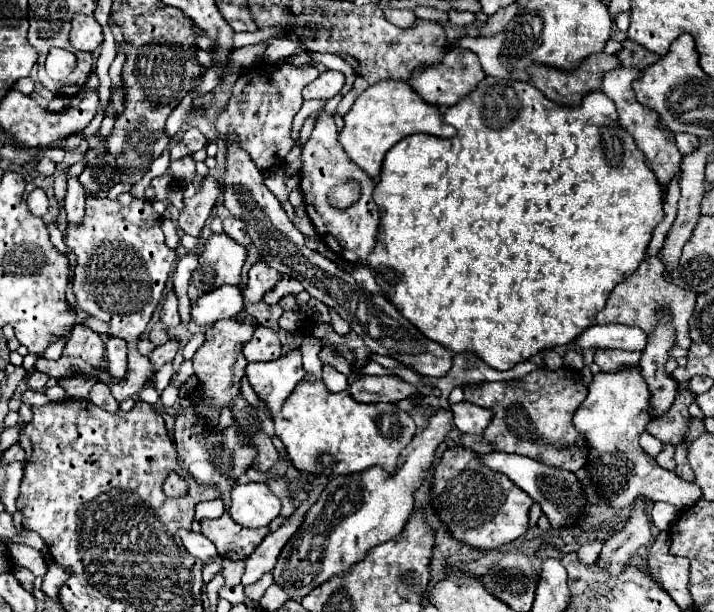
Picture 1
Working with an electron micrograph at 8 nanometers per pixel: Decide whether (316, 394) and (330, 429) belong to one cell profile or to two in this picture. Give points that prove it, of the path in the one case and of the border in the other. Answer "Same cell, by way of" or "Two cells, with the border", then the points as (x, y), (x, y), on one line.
Same cell, by way of (328, 428)

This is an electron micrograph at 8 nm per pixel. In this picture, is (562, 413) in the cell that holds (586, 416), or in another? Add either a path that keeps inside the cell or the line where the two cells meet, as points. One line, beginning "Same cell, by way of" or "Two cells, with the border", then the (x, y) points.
Two cells, with the border (584, 467), (587, 464), (589, 448), (585, 438), (575, 429), (572, 420), (582, 400), (587, 398), (588, 387)

